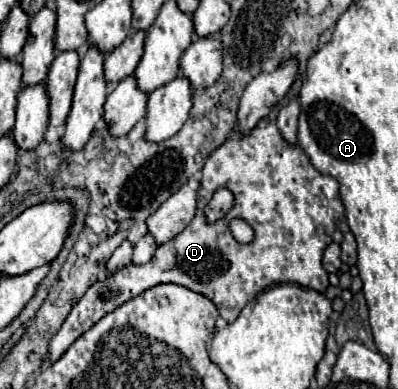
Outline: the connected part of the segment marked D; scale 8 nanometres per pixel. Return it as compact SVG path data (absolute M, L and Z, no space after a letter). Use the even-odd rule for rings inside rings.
M276 123L254 127L248 135L232 133L206 159L200 183L198 209L190 225L168 243L162 243L148 263L130 263L108 275L106 281L96 281L88 287L60 331L52 337L48 353L50 361L56 361L108 311L114 311L132 297L160 283L176 283L208 297L218 307L220 317L228 323L238 317L248 301L274 283L298 283L320 293L326 291L328 273L322 267L322 253L332 241L330 231L336 231L340 215L344 217L340 185L334 177L318 173L310 161L306 163L302 149L298 145L288 145L278 133ZM220 187L228 187L234 193L236 205L224 219L208 223L204 207ZM232 219L244 219L254 229L252 243L244 245L232 237Z

